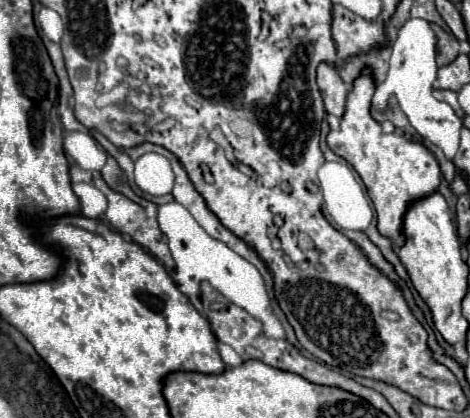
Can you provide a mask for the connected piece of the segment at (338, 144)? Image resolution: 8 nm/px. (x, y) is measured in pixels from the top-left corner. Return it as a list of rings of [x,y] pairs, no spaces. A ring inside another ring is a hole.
[[[366,70],[354,82],[354,90],[348,94],[346,112],[340,120],[340,132],[330,130],[328,146],[334,154],[342,156],[348,164],[352,164],[354,170],[360,174],[378,214],[378,224],[376,224],[378,232],[390,238],[400,248],[406,242],[402,226],[408,206],[412,202],[418,202],[434,194],[440,186],[442,172],[434,154],[422,142],[414,142],[396,132],[392,134],[382,132],[380,124],[370,116],[372,94],[374,94],[374,84],[370,72]]]

